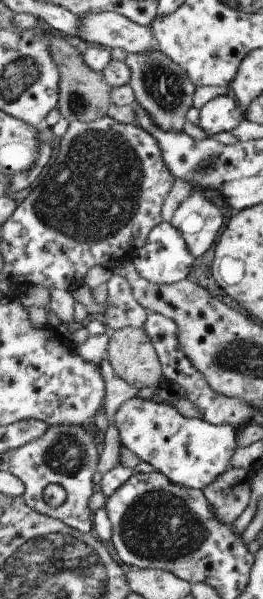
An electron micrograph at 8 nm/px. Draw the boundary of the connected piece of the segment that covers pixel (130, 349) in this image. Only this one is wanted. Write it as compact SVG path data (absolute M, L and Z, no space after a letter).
M108 328L108 355L116 374L131 385L158 387L164 380L159 352L144 328Z

